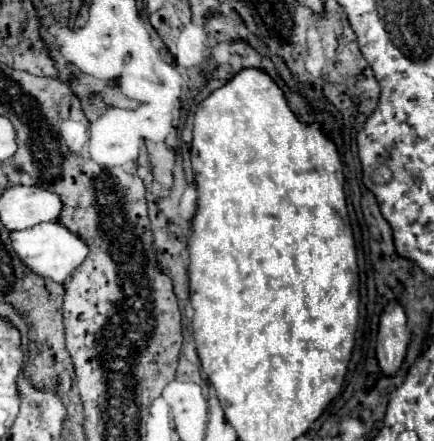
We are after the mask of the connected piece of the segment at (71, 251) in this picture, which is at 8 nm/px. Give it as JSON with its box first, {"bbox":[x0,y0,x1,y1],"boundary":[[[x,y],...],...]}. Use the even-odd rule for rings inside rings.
{"bbox":[9,222,87,284],"boundary":[[[47,222],[47,224],[37,224],[25,230],[15,230],[9,234],[9,238],[13,242],[13,250],[31,272],[43,278],[51,278],[59,284],[67,282],[73,270],[87,258],[85,242],[73,232],[69,232],[65,226],[61,226],[59,222]]]}

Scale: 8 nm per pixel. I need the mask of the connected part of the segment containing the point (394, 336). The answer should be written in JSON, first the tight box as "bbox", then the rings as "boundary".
{"bbox":[377,302,409,376],"boundary":[[[389,302],[381,314],[377,334],[377,362],[385,376],[395,376],[405,360],[409,346],[407,316],[399,302]]]}

